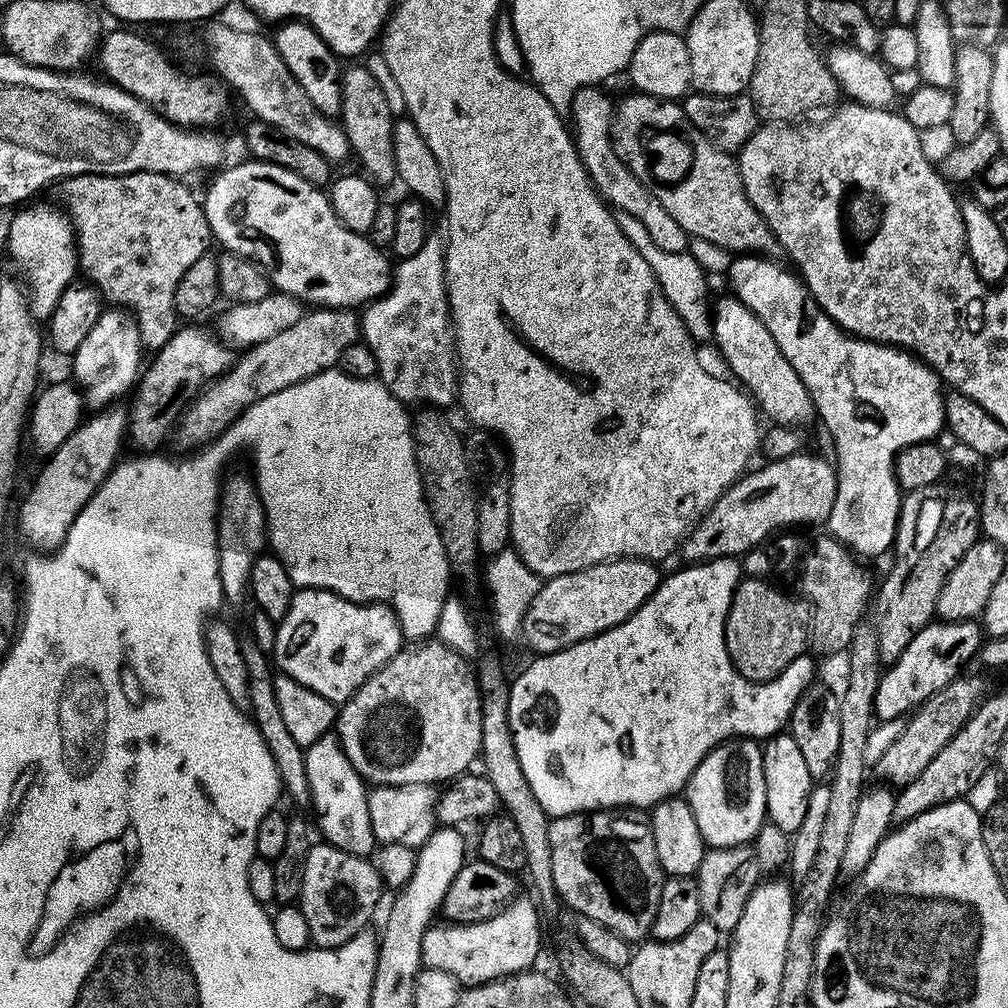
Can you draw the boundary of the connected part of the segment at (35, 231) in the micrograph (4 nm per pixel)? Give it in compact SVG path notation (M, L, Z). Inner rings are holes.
M29 203L8 224L8 252L20 263L26 281L28 304L37 321L47 321L52 315L62 290L70 286L78 276L78 249L72 221L55 203ZM77 272L77 276L76 276ZM28 279L28 280L27 280Z

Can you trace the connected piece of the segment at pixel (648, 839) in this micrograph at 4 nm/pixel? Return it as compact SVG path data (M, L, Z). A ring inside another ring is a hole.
M593 810L549 819L550 866L554 866L557 897L580 912L576 914L614 930L614 934L626 941L640 942L651 933L666 873L658 862L658 850L654 850L651 827L647 823L639 824L628 816L631 815L617 814L612 810Z

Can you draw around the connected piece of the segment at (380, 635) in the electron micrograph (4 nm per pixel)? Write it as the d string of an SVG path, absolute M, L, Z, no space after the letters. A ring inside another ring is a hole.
M301 588L293 591L290 610L286 610L286 618L277 623L274 664L283 675L302 682L302 686L310 686L310 690L339 706L350 699L368 676L373 676L387 660L394 658L401 647L400 623L387 604L347 600L321 588ZM295 616L296 633L288 636L288 627L294 622Z

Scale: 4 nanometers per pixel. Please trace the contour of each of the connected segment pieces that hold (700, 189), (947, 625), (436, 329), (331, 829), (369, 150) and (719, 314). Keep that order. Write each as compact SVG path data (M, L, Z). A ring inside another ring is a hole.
M643 94L631 95L615 105L610 117L610 151L618 154L628 169L656 195L670 218L674 218L674 222L678 222L689 237L706 238L706 242L714 242L714 246L722 246L733 254L779 257L782 249L776 236L768 228L762 214L754 210L750 198L746 198L737 157L714 146L696 131L677 101ZM644 128L652 132L677 132L680 136L688 136L692 143L692 161L688 164L688 173L673 188L660 184L660 176L652 165L652 152L640 141Z
M945 620L933 622L914 634L910 646L902 650L900 657L881 675L873 706L875 719L896 720L929 700L950 681L957 679L960 672L979 653L982 647L982 628L976 620Z
M436 234L429 235L427 242L422 246L422 250L418 250L418 254L414 254L410 258L399 261L395 265L392 273L392 283L387 292L378 299L372 301L363 309L360 316L360 331L362 333L363 343L367 344L368 349L374 354L376 359L376 371L380 383L385 384L390 390L390 394L394 394L400 399L401 404L405 406L431 406L433 409L444 410L447 404L455 405L458 400L458 357L456 354L456 342L452 330L452 312L448 308L448 290L444 287L444 244L436 237Z
M335 731L327 732L322 738L318 738L318 742L305 748L304 757L306 778L310 781L312 795L310 812L316 815L316 824L324 835L321 836L323 843L333 844L338 850L346 850L346 854L371 857L377 851L378 841L370 822L370 788L364 777L358 774L358 770L354 770L350 758L346 758L346 750L342 750Z
M363 64L353 68L345 67L340 73L342 86L342 106L338 117L339 125L344 129L351 148L351 155L360 163L359 171L367 176L373 184L383 186L397 179L394 166L394 144L392 142L392 125L394 113L386 102L374 74Z
M735 294L727 295L717 304L715 301L710 315L712 340L720 351L721 358L728 363L729 370L733 372L731 375L743 385L757 409L765 417L768 415L772 419L773 425L805 426L804 424L810 423L814 420L814 409L802 378L794 374L794 366L786 362L786 354L778 350L778 342L774 342L764 323Z

